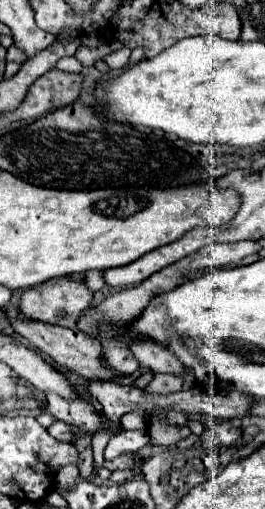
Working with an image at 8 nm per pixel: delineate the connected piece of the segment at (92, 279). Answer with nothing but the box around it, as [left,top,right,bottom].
[86,270,106,292]

